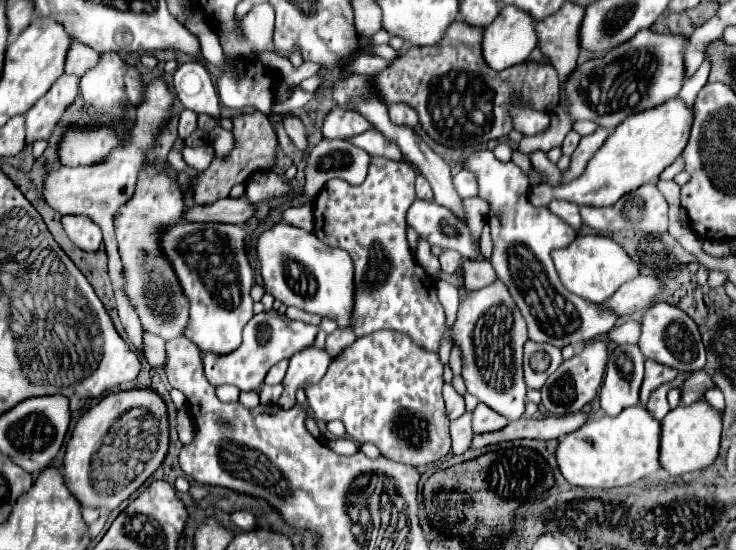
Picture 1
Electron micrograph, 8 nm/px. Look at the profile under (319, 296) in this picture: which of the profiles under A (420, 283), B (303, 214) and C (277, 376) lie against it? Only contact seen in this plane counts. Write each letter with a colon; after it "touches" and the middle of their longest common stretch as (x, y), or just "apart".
A: touches (353, 272)
B: touches (298, 227)
C: apart

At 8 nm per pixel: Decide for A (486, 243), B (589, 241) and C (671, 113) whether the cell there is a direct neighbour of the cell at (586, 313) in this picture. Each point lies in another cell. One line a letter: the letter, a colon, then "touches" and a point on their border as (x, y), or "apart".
A: touches (491, 240)
B: touches (559, 276)
C: touches (532, 203)

